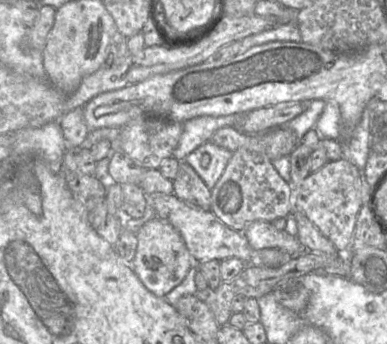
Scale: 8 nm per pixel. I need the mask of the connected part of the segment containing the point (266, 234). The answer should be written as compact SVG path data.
M255 221L250 224L242 233L254 252L262 249L279 249L280 251L287 254L288 260L290 260L306 251L300 243L298 237L288 234L286 230L277 230L271 222Z

